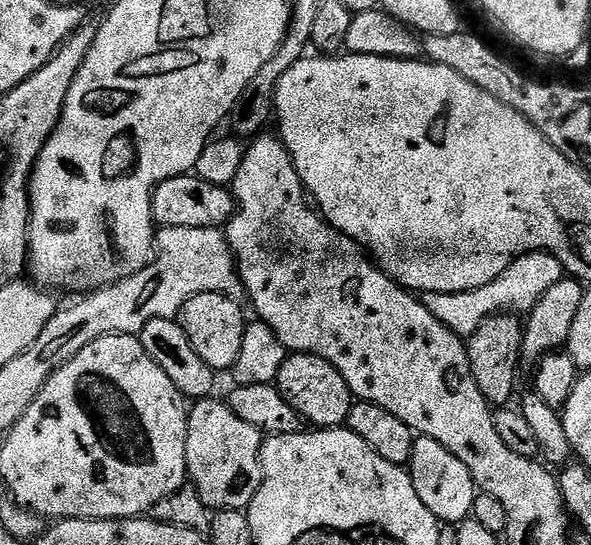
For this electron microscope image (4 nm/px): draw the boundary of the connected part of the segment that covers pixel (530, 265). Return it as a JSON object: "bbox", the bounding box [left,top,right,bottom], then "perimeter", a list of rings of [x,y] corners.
{"bbox":[422,250,566,340],"perimeter":[[[541,250],[533,254],[523,254],[521,258],[515,258],[498,276],[498,280],[490,280],[482,288],[474,288],[470,292],[438,292],[437,294],[425,294],[422,301],[424,307],[438,319],[446,328],[467,340],[480,325],[490,316],[505,312],[527,312],[542,300],[554,284],[558,284],[566,277],[564,265],[562,265],[552,254],[543,254]]]}

